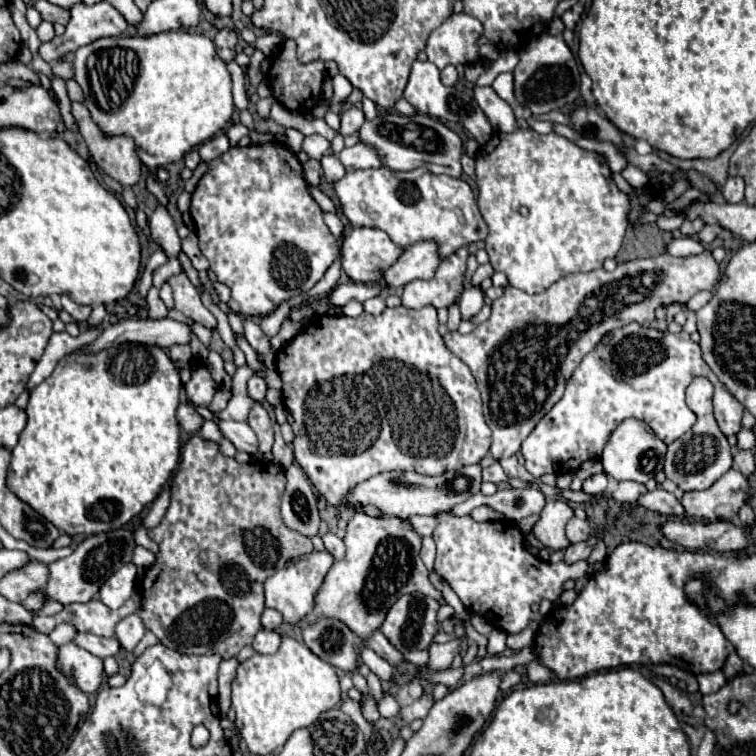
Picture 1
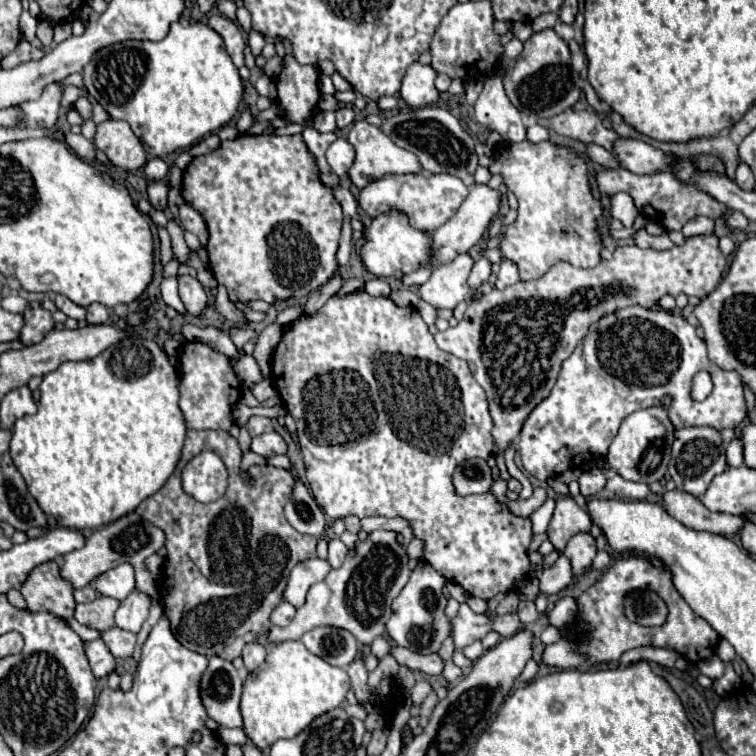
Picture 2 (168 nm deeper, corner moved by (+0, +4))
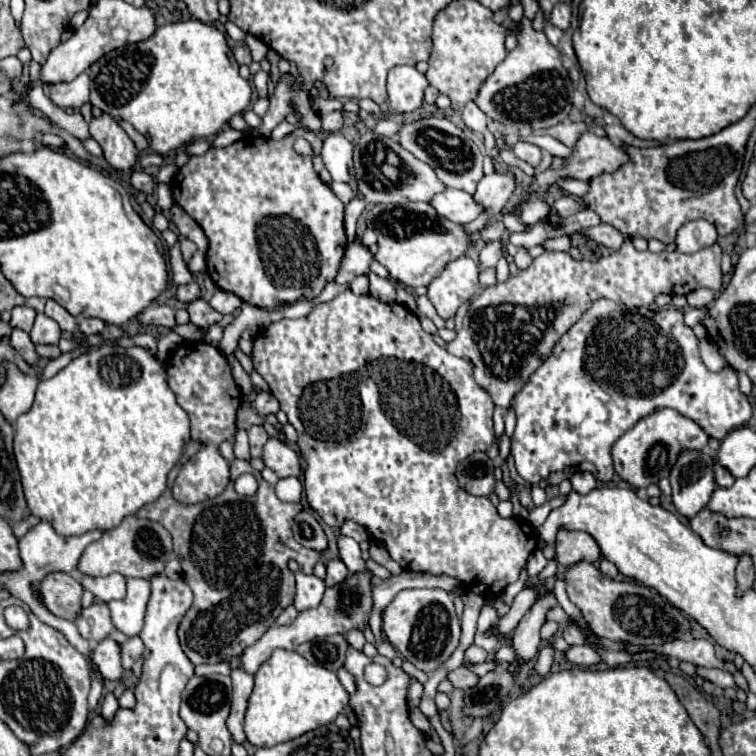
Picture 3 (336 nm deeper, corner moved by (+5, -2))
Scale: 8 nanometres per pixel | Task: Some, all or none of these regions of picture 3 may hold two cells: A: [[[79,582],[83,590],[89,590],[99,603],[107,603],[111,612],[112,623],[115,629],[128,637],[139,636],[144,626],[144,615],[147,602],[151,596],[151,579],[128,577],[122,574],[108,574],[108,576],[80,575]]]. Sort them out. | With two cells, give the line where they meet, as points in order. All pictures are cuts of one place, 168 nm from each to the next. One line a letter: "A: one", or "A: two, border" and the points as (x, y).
A: two, border (126, 578), (125, 594), (120, 599), (112, 599), (106, 602)

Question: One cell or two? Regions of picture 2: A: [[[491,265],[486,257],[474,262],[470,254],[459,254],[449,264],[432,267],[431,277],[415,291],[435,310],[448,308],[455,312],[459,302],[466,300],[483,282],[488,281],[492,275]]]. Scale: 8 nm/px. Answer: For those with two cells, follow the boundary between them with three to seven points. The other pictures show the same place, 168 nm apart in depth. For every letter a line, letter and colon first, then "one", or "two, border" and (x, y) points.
A: two, border (474, 262), (467, 276), (470, 293)

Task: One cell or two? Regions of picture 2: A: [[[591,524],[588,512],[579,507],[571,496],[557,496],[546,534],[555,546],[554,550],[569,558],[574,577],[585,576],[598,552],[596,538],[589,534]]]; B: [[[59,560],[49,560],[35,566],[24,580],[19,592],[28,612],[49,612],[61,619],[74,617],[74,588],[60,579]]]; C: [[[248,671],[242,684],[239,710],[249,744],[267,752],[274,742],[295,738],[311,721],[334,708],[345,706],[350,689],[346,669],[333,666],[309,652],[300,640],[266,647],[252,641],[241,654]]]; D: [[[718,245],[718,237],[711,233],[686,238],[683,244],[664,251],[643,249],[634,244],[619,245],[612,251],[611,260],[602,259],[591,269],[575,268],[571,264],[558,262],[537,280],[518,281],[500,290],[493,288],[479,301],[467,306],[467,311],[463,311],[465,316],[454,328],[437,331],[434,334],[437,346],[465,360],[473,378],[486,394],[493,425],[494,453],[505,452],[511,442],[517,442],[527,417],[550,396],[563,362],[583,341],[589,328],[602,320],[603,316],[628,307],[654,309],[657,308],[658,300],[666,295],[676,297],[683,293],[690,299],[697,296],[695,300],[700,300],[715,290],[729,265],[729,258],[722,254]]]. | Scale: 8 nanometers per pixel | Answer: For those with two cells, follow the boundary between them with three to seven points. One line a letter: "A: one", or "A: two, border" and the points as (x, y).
A: two, border (588, 531), (583, 530), (575, 533), (566, 542), (562, 552)
B: one
C: two, border (269, 647), (262, 662), (255, 669), (248, 672)
D: one

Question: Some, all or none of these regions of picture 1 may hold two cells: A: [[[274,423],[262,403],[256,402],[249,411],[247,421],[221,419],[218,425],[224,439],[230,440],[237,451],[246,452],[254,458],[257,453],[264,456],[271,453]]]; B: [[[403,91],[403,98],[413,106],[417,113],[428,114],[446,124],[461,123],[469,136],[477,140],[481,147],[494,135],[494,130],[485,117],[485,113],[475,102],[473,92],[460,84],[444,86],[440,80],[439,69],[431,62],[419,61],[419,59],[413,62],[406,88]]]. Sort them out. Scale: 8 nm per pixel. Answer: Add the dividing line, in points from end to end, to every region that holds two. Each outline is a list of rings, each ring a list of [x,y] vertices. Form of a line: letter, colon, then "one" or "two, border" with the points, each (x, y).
A: two, border (247, 421), (246, 423), (256, 435), (257, 446), (260, 452)
B: one

